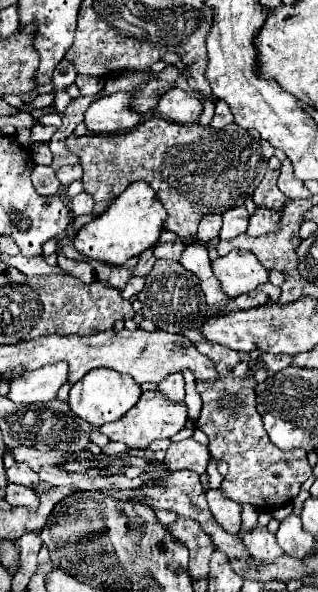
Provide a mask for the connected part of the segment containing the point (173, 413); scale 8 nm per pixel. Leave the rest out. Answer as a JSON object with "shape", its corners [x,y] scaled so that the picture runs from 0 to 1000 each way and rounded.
{"shape":[[[453,660],[440,677],[384,708],[321,718],[314,731],[346,738],[346,745],[384,745],[384,748],[409,752],[415,758],[453,758],[484,742],[541,738],[547,731],[579,725],[585,704],[591,701],[585,701],[585,684],[579,681],[535,681],[535,674],[503,660]]]}

